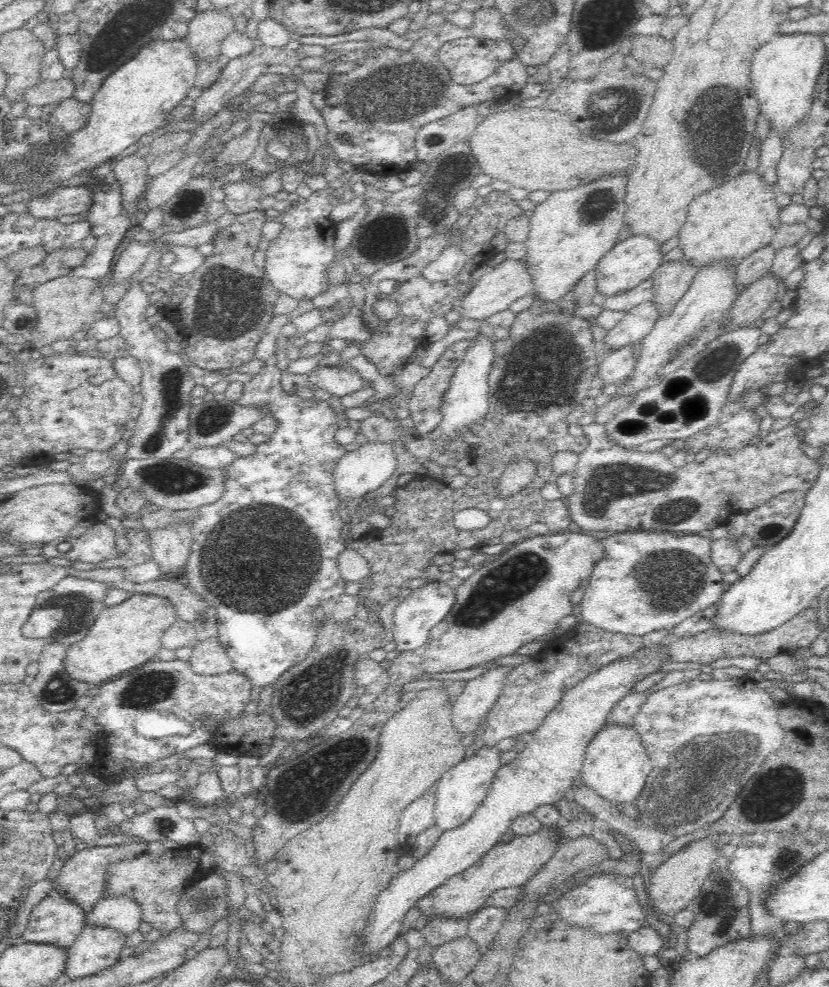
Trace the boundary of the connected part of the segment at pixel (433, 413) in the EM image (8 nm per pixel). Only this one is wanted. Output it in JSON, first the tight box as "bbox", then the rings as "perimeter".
{"bbox":[409,337,477,436],"perimeter":[[[477,337],[452,343],[428,370],[428,374],[415,384],[409,409],[417,435],[428,436],[440,424],[440,407],[444,395],[456,369],[466,356],[465,352],[476,341]]]}

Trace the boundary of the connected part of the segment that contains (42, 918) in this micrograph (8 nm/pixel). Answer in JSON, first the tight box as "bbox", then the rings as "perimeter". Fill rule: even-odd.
{"bbox":[23,889,85,954],"perimeter":[[[52,889],[32,910],[23,938],[26,943],[58,945],[67,954],[85,924],[78,905]]]}

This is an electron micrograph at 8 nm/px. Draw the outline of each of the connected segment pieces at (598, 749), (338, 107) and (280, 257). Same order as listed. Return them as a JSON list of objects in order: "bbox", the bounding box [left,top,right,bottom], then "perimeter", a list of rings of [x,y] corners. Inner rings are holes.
[{"bbox":[581,724,652,810],"perimeter":[[[606,724],[590,741],[586,749],[581,780],[598,796],[621,810],[627,804],[635,806],[650,775],[650,768],[652,764],[650,764],[650,758],[646,756],[638,731],[633,726]]]},{"bbox":[321,6,528,176],"perimeter":[[[495,6],[482,7],[475,12],[472,24],[468,28],[460,28],[444,20],[441,24],[429,29],[425,36],[417,40],[407,53],[392,49],[392,47],[377,49],[377,42],[371,42],[375,46],[373,51],[369,51],[366,60],[360,62],[359,67],[353,70],[352,74],[330,73],[328,84],[324,90],[326,106],[321,110],[321,115],[325,118],[327,126],[326,141],[328,147],[334,151],[336,158],[341,161],[352,162],[357,169],[382,176],[406,173],[413,168],[417,161],[414,142],[417,132],[422,126],[440,120],[445,116],[450,116],[463,108],[469,107],[470,104],[476,104],[476,102],[508,101],[517,96],[520,89],[527,84],[526,68],[528,66],[519,59],[519,52],[525,47],[526,43],[527,39],[511,30],[510,25]],[[468,36],[492,39],[493,41],[508,41],[510,47],[512,47],[512,58],[503,62],[494,74],[485,78],[481,83],[458,85],[450,80],[446,67],[438,59],[438,52],[446,42],[458,40],[458,38],[468,38]],[[341,134],[351,136],[352,142],[350,144],[338,142],[338,136]]]},{"bbox":[266,188,337,303],"perimeter":[[[329,188],[316,190],[306,202],[295,203],[284,216],[275,219],[285,226],[280,237],[270,243],[266,251],[266,278],[279,293],[294,298],[298,303],[312,302],[332,286],[327,280],[327,270],[335,260],[337,224],[329,218],[333,207],[328,197]]]}]

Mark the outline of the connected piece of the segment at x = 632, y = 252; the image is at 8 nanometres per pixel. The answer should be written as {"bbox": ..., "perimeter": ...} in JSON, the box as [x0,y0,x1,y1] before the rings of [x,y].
{"bbox":[594,236,662,300],"perimeter":[[[630,236],[624,242],[617,242],[597,264],[594,274],[596,275],[596,291],[606,300],[626,294],[638,288],[640,284],[644,284],[646,280],[650,280],[662,263],[660,248],[654,240],[650,240],[648,236]]]}

